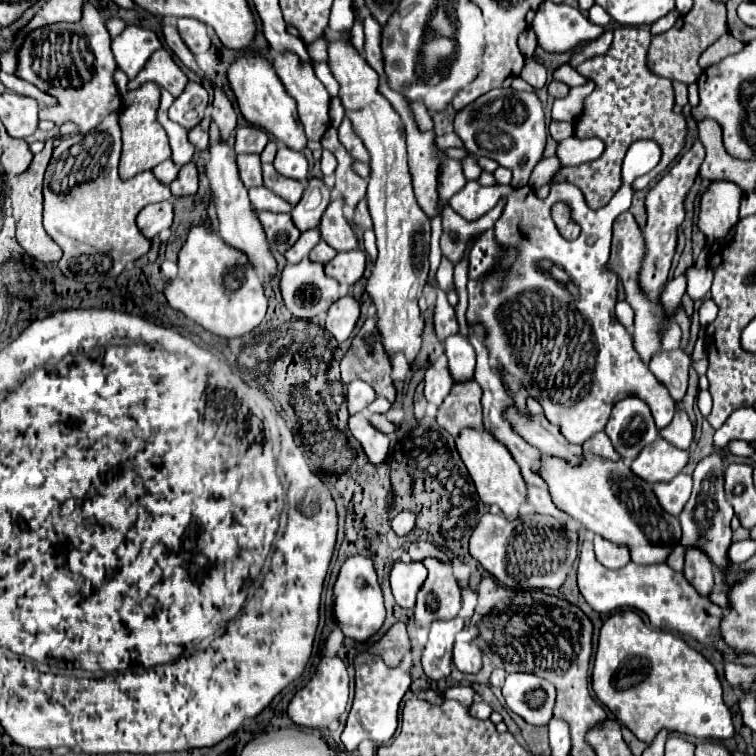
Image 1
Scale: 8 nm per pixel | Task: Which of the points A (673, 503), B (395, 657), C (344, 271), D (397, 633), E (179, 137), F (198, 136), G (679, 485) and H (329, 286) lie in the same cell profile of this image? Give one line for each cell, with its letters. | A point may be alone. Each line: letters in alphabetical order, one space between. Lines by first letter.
A G
B D
C
E
F
H

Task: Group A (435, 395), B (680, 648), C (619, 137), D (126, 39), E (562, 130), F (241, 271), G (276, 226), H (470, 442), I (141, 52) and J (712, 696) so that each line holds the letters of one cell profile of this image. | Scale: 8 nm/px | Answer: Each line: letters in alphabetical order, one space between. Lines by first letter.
A
B J
C
D I
E
F
G
H

